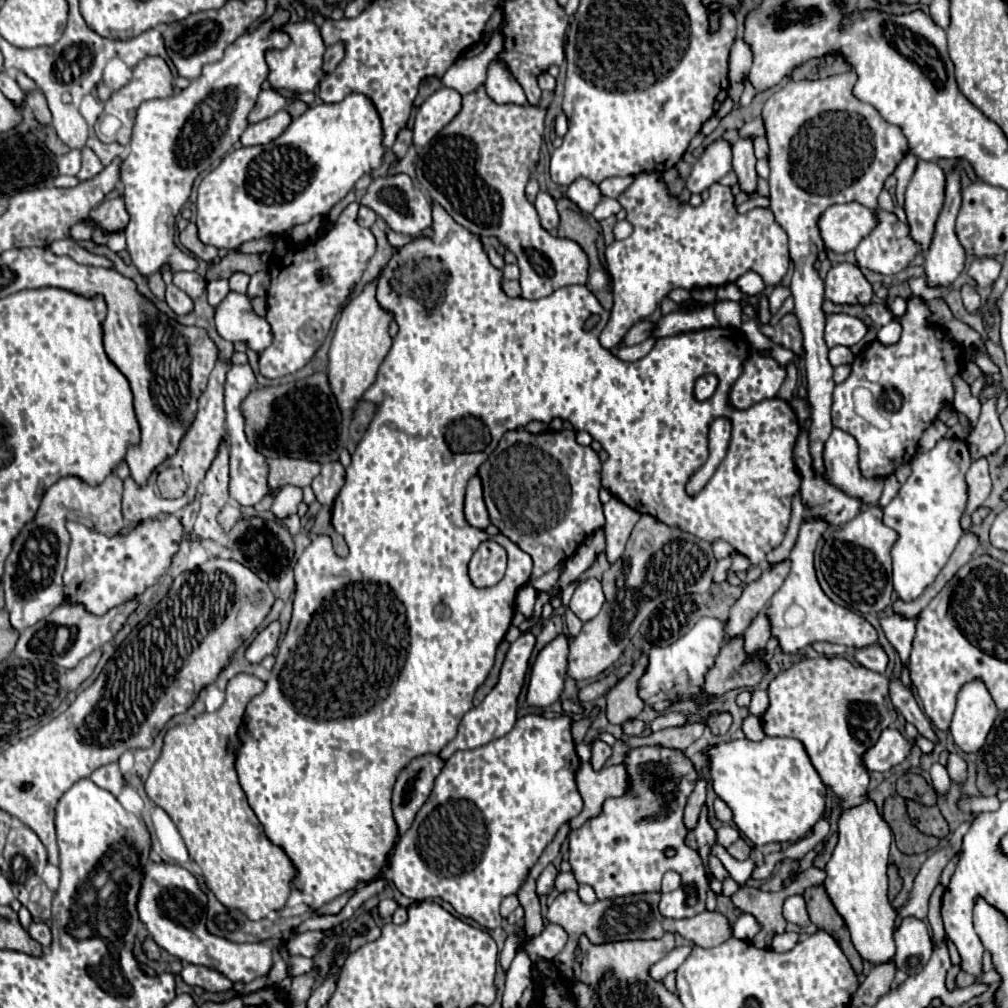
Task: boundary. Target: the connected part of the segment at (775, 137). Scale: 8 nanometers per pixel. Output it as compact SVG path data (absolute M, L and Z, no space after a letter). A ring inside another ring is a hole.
M839 74L825 80L801 80L801 82L787 82L781 90L777 90L763 106L763 126L769 142L769 208L777 220L777 224L787 232L789 236L789 254L795 262L795 272L791 280L791 292L795 300L795 314L799 318L801 330L803 330L803 346L805 346L805 366L807 366L807 402L809 402L809 452L813 458L813 470L823 478L823 446L829 438L833 426L831 426L831 404L833 404L833 366L827 360L829 348L823 340L823 328L825 328L825 312L821 308L823 304L823 280L819 278L817 270L813 268L819 250L823 248L823 240L819 236L819 230L815 228L815 220L831 206L831 204L843 204L843 202L859 202L865 208L875 210L877 208L877 196L883 190L885 180L893 174L897 164L905 158L909 146L907 138L899 128L893 124L887 124L879 112L861 100L857 100L851 92L855 84L855 74Z

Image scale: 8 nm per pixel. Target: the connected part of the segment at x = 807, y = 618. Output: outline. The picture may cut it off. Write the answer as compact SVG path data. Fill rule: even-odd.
M809 518L801 524L799 540L789 556L791 560L791 572L781 586L781 590L771 598L769 606L765 608L765 616L771 624L771 636L779 640L779 648L785 654L797 652L813 642L835 642L849 648L863 648L863 644L877 644L877 634L873 626L857 616L855 612L833 604L821 590L815 568L813 568L813 552L817 546L817 540L821 538L823 530L827 530L827 522L821 518Z

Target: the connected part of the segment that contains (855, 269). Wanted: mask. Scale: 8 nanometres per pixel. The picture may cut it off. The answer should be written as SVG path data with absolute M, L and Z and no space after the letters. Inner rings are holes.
M841 262L831 266L825 278L825 296L835 304L869 304L873 288L859 266Z

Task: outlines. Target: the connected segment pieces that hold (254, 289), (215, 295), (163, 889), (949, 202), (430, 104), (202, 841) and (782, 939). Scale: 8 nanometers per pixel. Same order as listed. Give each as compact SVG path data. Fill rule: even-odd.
M260 271L251 276L247 290L249 299L261 296L263 290L266 296L266 289L263 285L270 285L270 276L267 271Z
M213 280L207 286L207 294L209 294L209 304L213 308L217 308L221 304L221 300L229 294L229 284L227 280Z
M149 862L145 868L143 888L139 892L139 918L147 926L149 934L159 948L169 954L187 960L189 964L201 964L227 976L231 982L251 982L267 974L273 966L271 948L263 942L235 944L227 938L219 938L207 932L207 894L201 890L197 878L175 864Z
M953 172L947 176L947 188L945 188L945 204L943 204L943 210L939 214L939 220L935 224L935 234L933 234L933 240L929 244L929 248L925 250L925 280L931 288L949 288L957 276L961 274L961 270L965 268L965 250L963 246L959 244L957 236L955 236L955 218L957 218L957 212L959 212L959 206L961 206L961 182L959 182L959 174Z
M439 88L431 94L417 110L413 144L421 148L427 144L443 126L447 126L461 110L461 94L453 88Z
M237 674L233 680L229 680L225 704L219 710L205 712L197 716L191 724L173 726L165 734L161 756L151 768L151 774L145 782L147 796L171 816L179 834L185 840L191 858L203 870L203 878L217 896L217 900L227 908L243 910L252 921L265 918L272 910L279 910L285 906L291 892L291 880L297 874L293 862L283 852L283 848L275 846L265 836L263 826L257 820L255 812L251 810L235 772L235 752L241 746L237 738L237 730L243 726L243 714L249 700L261 694L263 688L265 682L251 674Z
M785 932L773 938L773 950L775 952L789 952L797 944L797 934L795 932Z

